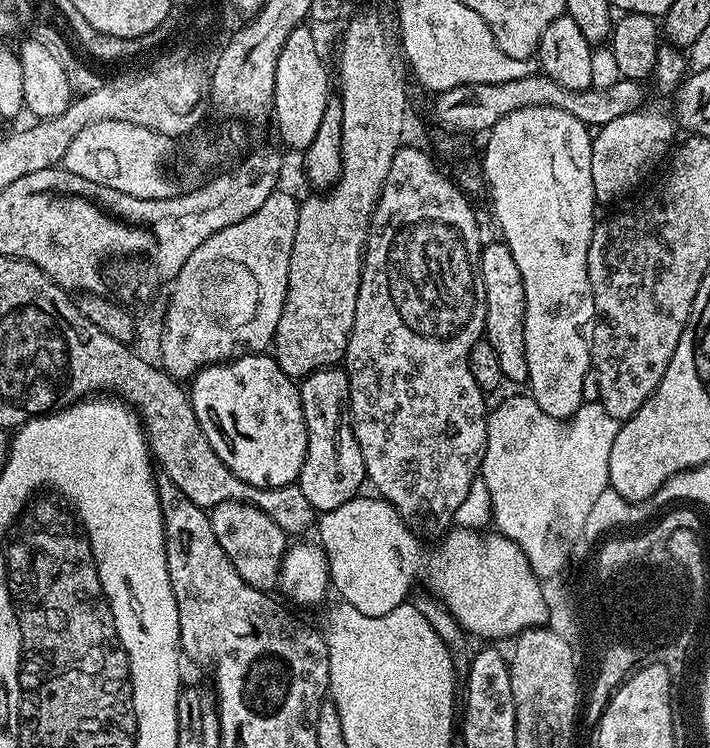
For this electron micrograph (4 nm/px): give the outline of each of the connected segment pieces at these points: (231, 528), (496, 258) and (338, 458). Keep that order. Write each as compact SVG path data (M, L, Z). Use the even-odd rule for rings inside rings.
M227 500L210 509L210 526L214 526L214 538L222 550L226 550L226 558L238 570L238 574L258 590L271 593L280 583L280 567L284 554L290 547L290 537L283 532L262 510L253 504ZM273 588L273 589L272 589Z
M485 243L480 249L480 277L486 290L486 322L484 336L494 346L498 362L502 366L505 381L523 385L528 378L526 342L524 341L524 315L526 314L526 290L522 290L522 274L518 274L518 262L510 254L508 245Z
M333 366L314 370L299 381L298 387L302 410L304 411L304 421L306 422L306 434L308 435L308 445L306 446L306 454L302 462L298 483L302 494L306 494L306 502L310 502L310 506L316 509L317 513L323 514L330 510L338 510L338 506L342 506L353 500L354 497L361 495L363 488L360 487L366 484L362 450L354 438L352 422L349 413L346 411L346 405L350 398L350 382L343 367Z

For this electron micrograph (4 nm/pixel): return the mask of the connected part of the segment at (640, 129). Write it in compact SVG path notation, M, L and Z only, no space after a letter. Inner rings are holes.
M651 106L637 108L630 114L622 114L622 118L614 118L614 122L599 125L598 131L592 138L592 153L590 154L590 178L594 182L594 194L597 201L601 205L612 204L615 200L622 199L627 192L634 191L660 163L661 165L665 163L673 147L672 135L675 132L678 132L678 128L673 117Z

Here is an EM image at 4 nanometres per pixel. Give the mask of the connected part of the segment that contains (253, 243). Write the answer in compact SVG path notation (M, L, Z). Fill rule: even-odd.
M283 190L272 192L250 218L242 218L242 222L234 222L234 226L210 234L210 238L186 258L182 270L178 270L176 279L171 281L172 293L166 296L167 308L161 330L160 364L174 379L184 382L209 364L223 364L241 354L260 354L273 347L278 318L282 316L286 300L290 250L294 250L299 210L297 197Z

